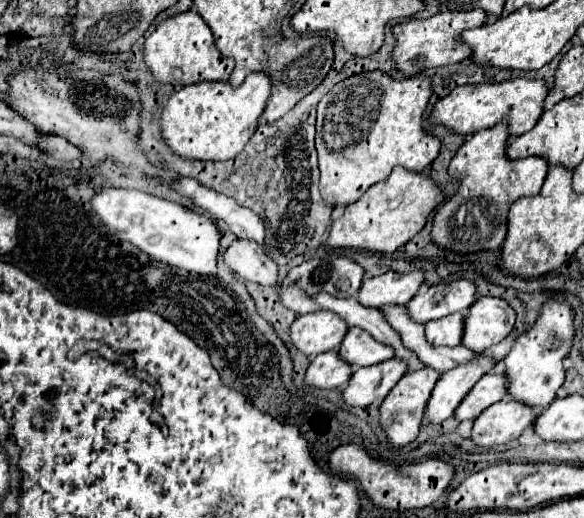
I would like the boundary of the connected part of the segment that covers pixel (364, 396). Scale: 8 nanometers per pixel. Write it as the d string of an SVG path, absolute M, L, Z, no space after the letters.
M401 358L359 368L353 372L349 386L343 390L343 398L349 406L381 404L393 386L407 374L407 370L407 362Z

